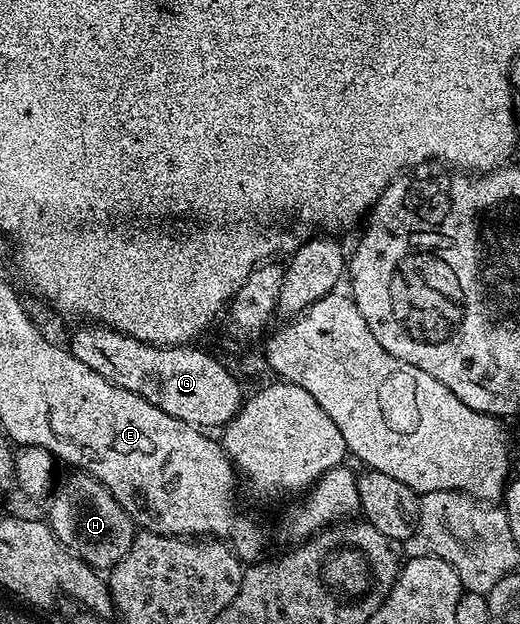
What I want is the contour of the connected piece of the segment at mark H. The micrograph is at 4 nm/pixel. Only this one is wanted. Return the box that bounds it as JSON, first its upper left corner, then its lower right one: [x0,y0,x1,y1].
[47,473,135,569]

